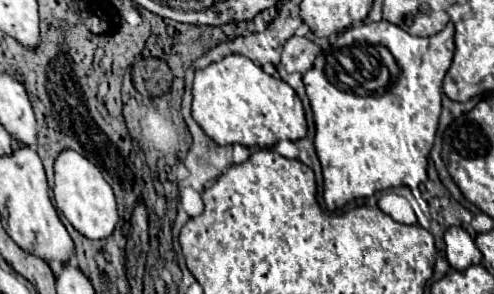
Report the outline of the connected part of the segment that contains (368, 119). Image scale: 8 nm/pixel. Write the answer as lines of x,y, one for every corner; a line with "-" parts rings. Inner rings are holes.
380,20
380,22
362,22
362,24
356,24
352,28
348,28
346,32
342,32
336,42
330,46
330,50
322,52
312,68
306,72
304,76
304,86
306,86
306,94
310,98
310,104
312,104
312,112
314,112
314,122
316,133
314,137
314,146
318,158
320,158
320,164
322,164
322,174
324,174
324,202
328,206
328,210
340,210
344,208
348,202
356,200
356,198
368,198
368,196
374,196
376,192
380,190
388,190
388,188
398,188
398,186
408,186
408,188
416,188
420,182
426,182
428,180
428,154
432,150
432,144
434,144
434,136
436,136
436,128
438,128
438,120
440,120
440,112
442,112
442,80
452,64
452,58
454,58
454,24
448,22
446,28
442,32
438,32
436,36
428,36
428,38
420,38
420,36
410,36
408,32
404,32
402,28
386,22
386,20
-
378,46
384,46
390,50
390,54
394,56
396,64
398,64
398,72
390,72
390,78
388,80
380,80
380,64
378,60
374,58
374,50

